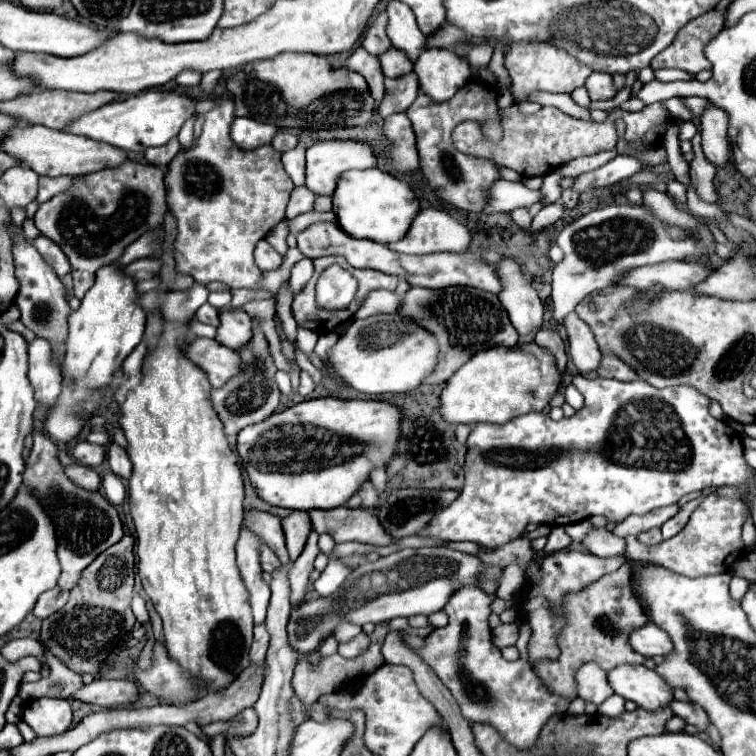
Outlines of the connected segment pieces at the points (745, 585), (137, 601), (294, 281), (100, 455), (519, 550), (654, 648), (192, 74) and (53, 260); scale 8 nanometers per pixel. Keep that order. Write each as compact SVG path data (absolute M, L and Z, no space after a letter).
M732 577L732 581L730 581L730 595L734 599L742 599L748 589L750 589L750 581L748 579L744 579L744 577Z
M133 597L131 608L139 623L144 620L148 620L148 611L145 606L145 602L141 597Z
M302 259L292 267L292 275L290 275L290 287L294 291L294 295L306 285L306 281L312 277L312 261L310 259Z
M80 441L74 451L72 451L74 459L82 465L88 465L88 467L96 467L96 465L102 465L102 461L106 459L106 447L104 445L98 445L98 443L88 443L88 441Z
M514 539L502 547L498 547L496 551L488 551L488 553L480 553L478 555L486 565L498 565L498 567L506 567L512 561L518 561L522 565L522 569L528 567L528 563L534 557L534 551L530 549L530 541L526 539Z
M648 621L646 625L634 629L628 637L628 643L634 651L638 651L644 657L654 657L654 655L666 655L672 649L672 641L666 635L666 631L662 631L660 627L656 627L652 621Z
M180 71L176 77L176 83L182 87L200 85L200 81L202 81L202 73L198 73L198 71Z
M40 235L40 237L34 239L34 247L44 257L44 261L56 271L58 277L64 277L66 273L70 273L70 263L68 263L66 255L60 251L60 247L56 243L52 243L50 239Z

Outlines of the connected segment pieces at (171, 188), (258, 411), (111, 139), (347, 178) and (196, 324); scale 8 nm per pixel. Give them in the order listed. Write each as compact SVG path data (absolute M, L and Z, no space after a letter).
M222 97L222 99L216 99L218 101L218 107L208 111L204 115L204 129L198 137L198 141L186 149L186 151L180 151L170 163L168 163L168 169L166 169L166 175L164 175L164 185L166 185L166 203L172 211L172 215L176 217L176 223L178 223L178 235L176 235L176 241L174 241L174 259L176 259L176 271L178 273L184 273L184 275L190 275L194 277L198 283L210 283L210 281L222 281L226 283L232 291L234 289L250 289L250 291L264 291L260 287L260 281L262 281L262 271L258 269L256 261L254 261L254 247L260 239L264 239L268 235L268 231L280 223L284 217L286 217L286 205L288 205L288 197L290 197L290 191L294 189L294 183L292 179L288 177L288 173L284 171L282 167L282 161L280 161L280 153L274 151L272 145L264 145L264 147L258 147L256 151L244 151L240 147L234 145L234 141L230 139L230 125L234 121L234 103L232 99L228 97Z
M254 319L254 327L252 327L252 339L246 347L236 351L242 359L242 371L238 375L234 375L234 379L230 379L222 389L212 389L212 407L218 413L218 417L224 423L224 433L228 437L228 441L234 445L236 435L254 423L264 421L266 417L270 417L280 401L280 391L276 387L274 375L276 375L276 365L272 361L272 355L268 351L268 341L258 325L258 321Z
M148 89L124 101L114 101L82 115L72 125L68 125L66 131L74 135L84 135L94 141L104 141L130 153L142 153L148 147L160 147L168 143L172 137L176 137L180 127L196 113L194 105L194 99L190 99L188 95L176 91Z
M380 169L346 171L342 173L342 179L338 179L338 187L332 195L332 211L336 215L336 223L348 235L390 243L406 235L410 221L418 213L418 201L412 189L390 173Z
M192 319L192 323L190 323L190 333L194 333L196 337L214 337L216 327L212 327L212 325L204 325L204 323Z

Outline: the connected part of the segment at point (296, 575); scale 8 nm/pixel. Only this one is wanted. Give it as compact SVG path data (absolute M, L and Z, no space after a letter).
M312 531L306 547L302 551L302 555L292 563L292 567L288 569L288 583L290 583L290 605L292 609L298 607L298 603L302 603L306 599L308 593L308 583L310 583L310 573L314 571L314 559L320 553L318 545L318 533Z

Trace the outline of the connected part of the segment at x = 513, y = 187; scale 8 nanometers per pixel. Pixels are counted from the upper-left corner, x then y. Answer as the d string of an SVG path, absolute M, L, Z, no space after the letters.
M498 179L490 191L486 191L488 203L482 213L510 213L516 207L530 207L542 199L542 191L524 187L521 181L510 182Z

